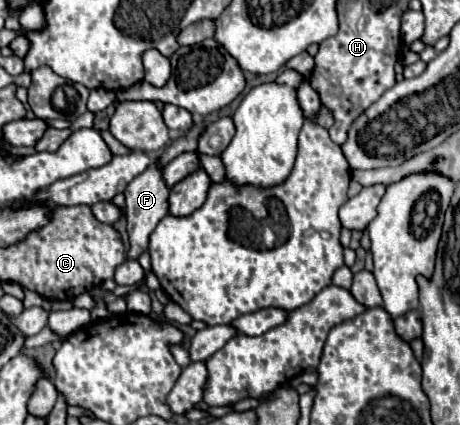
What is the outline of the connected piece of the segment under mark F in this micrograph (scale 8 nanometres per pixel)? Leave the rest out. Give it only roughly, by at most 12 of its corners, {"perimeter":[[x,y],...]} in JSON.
{"perimeter":[[152,163],[126,187],[128,259],[168,215],[170,189]]}

